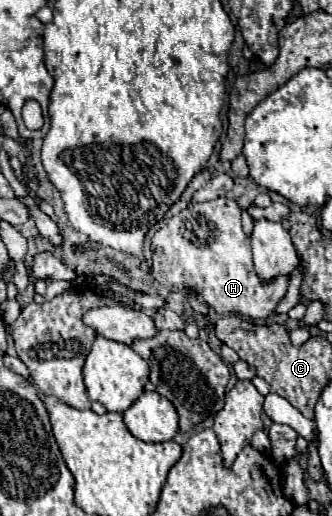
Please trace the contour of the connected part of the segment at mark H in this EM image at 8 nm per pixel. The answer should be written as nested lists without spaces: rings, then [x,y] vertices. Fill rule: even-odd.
[[[218,198],[210,202],[202,202],[200,206],[188,206],[180,214],[172,216],[164,226],[160,226],[152,236],[152,276],[172,292],[178,292],[186,286],[194,288],[198,296],[214,308],[218,314],[242,314],[252,320],[268,318],[274,314],[276,304],[284,298],[288,288],[288,278],[280,276],[272,280],[272,284],[260,284],[250,252],[250,240],[242,232],[240,222],[242,210],[232,198]]]

